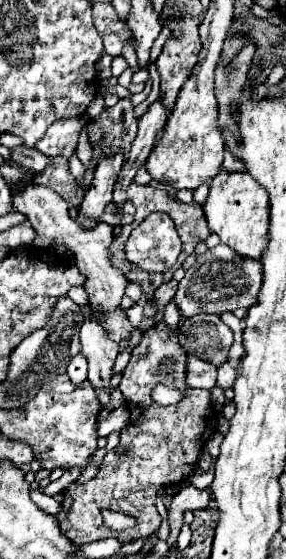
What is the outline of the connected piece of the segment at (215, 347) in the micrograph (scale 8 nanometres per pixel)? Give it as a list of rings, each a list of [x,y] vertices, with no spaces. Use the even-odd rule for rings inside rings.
[[[195,315],[181,325],[179,343],[187,355],[199,357],[213,365],[223,365],[233,343],[233,331],[221,321],[219,315]]]

